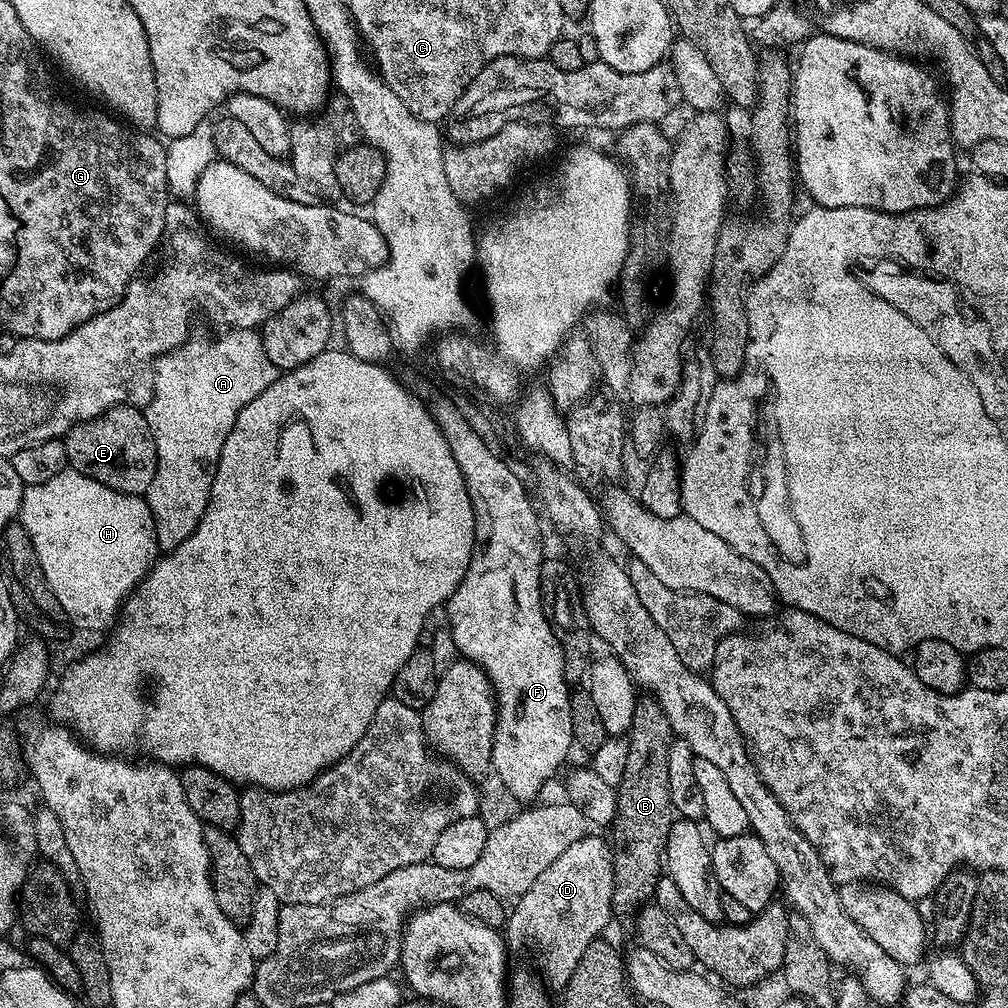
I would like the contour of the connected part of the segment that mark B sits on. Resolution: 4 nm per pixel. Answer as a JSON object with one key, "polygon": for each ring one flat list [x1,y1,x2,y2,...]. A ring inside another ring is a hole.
{"polygon":[[641,695,634,706,632,726,626,733,626,768,616,788,616,817,610,825,612,903,619,911,621,908,631,913,639,909,655,893,656,882,662,875,662,853,674,821,666,782,666,754,670,754,673,739,662,706,654,697]]}

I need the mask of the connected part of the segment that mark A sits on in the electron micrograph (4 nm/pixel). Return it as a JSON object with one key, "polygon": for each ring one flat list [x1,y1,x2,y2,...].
{"polygon":[[232,328,213,344,208,340,189,339,175,352,161,356,155,369,152,399,146,405,146,415,154,434,156,469,146,499,154,514,157,545,164,552,173,552,178,545,186,542,186,538,190,538,190,534,194,534,206,510,226,434,230,434,240,411,276,380,278,370,266,354,261,333,250,328]]}

